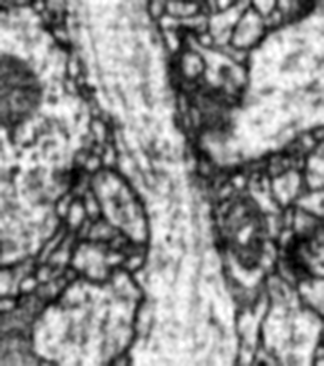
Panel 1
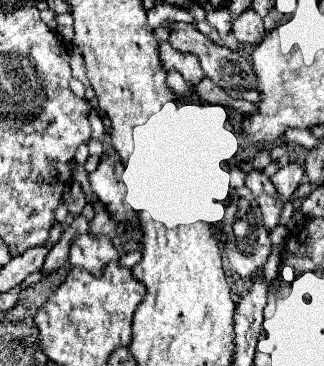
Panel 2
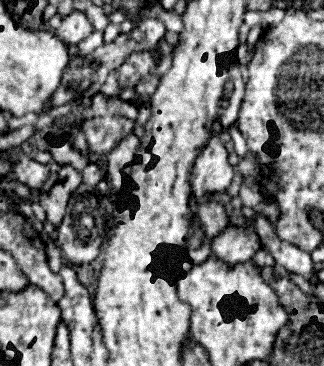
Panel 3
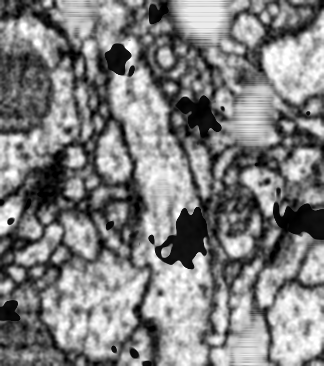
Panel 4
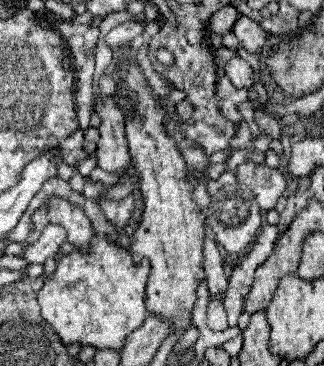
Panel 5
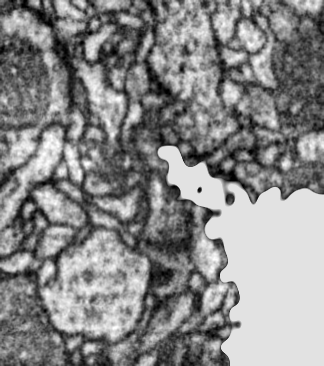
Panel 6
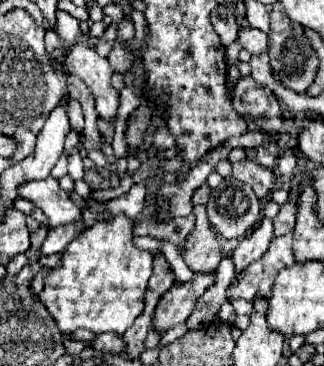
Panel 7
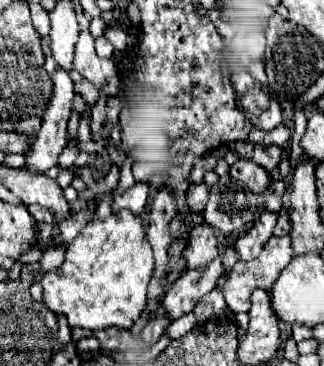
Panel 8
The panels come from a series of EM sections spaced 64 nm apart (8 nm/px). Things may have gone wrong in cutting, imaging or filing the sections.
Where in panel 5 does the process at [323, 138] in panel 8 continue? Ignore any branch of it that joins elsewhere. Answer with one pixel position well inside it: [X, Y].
[307, 154]

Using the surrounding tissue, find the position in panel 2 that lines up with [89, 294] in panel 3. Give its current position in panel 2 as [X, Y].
[234, 294]

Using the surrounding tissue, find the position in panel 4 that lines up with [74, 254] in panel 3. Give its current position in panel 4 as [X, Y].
[249, 254]

